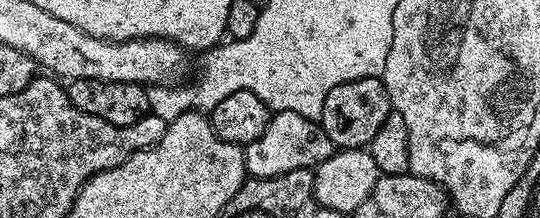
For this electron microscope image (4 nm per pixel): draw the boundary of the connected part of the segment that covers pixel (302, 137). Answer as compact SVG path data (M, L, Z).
M280 111L271 117L268 128L264 128L264 132L260 132L260 136L256 136L256 140L245 143L244 149L246 173L250 178L275 178L284 176L288 172L317 168L321 162L328 160L334 154L336 148L332 144L332 140L328 140L328 136L322 131L321 125L317 121L305 118L296 112Z

